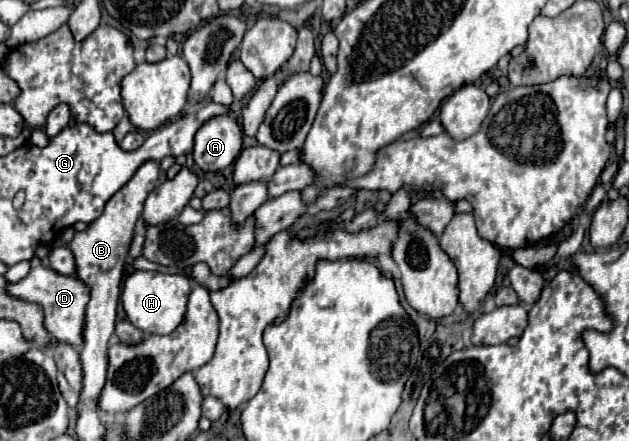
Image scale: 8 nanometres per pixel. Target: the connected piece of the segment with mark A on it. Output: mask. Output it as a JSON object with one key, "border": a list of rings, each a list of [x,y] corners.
{"border":[[[231,116],[207,120],[197,136],[193,160],[201,172],[217,172],[235,162],[243,148],[243,130]]]}

